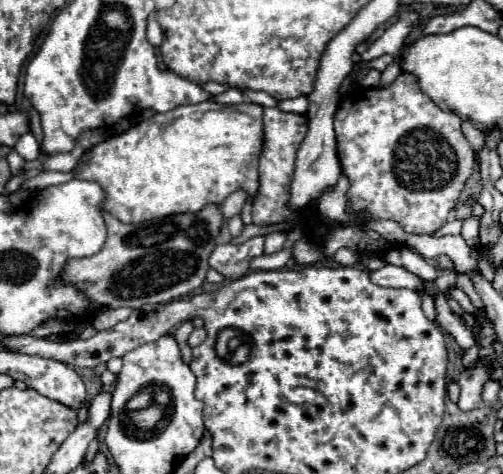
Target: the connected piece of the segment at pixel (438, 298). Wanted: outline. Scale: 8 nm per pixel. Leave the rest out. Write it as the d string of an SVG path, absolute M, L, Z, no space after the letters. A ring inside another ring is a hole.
M441 292L435 294L435 310L437 310L437 322L439 322L439 326L445 332L453 334L455 340L457 340L457 344L463 350L467 350L469 346L473 346L473 336L471 336L469 326L465 324L465 320L461 316L453 314L453 310L447 304L447 298Z

